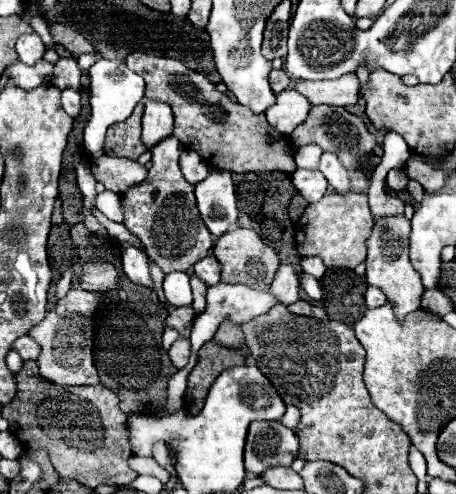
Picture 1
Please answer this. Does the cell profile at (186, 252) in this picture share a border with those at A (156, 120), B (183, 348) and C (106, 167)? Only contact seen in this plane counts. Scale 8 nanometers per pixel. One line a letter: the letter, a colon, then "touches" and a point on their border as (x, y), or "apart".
A: touches (160, 141)
B: apart
C: touches (136, 185)

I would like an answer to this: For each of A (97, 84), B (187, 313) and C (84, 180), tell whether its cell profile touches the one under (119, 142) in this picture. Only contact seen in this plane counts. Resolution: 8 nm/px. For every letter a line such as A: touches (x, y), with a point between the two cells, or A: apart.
A: touches (116, 123)
B: apart
C: apart

